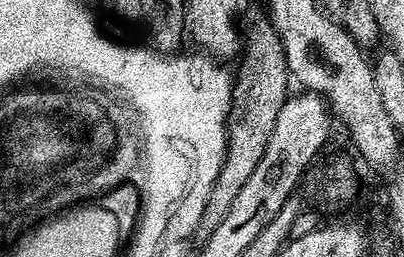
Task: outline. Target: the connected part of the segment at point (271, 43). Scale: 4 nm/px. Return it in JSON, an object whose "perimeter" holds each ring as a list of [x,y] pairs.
{"perimeter":[[[261,16],[255,19],[250,24],[249,31],[244,31],[243,42],[245,60],[241,64],[241,76],[239,74],[236,77],[233,88],[233,107],[227,123],[229,144],[225,147],[225,163],[213,185],[209,204],[197,225],[196,237],[201,240],[209,238],[211,232],[219,228],[223,216],[227,216],[229,205],[235,200],[235,196],[239,196],[239,188],[243,188],[243,184],[251,180],[255,164],[263,160],[271,128],[275,128],[275,116],[279,116],[279,108],[283,108],[285,99],[290,93],[291,75],[287,56],[284,55],[279,33],[268,17]]]}

